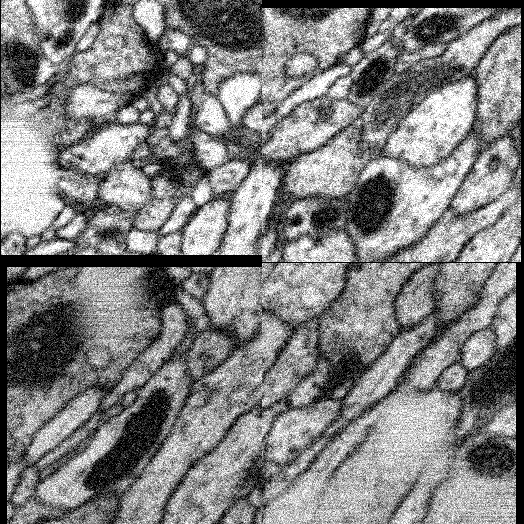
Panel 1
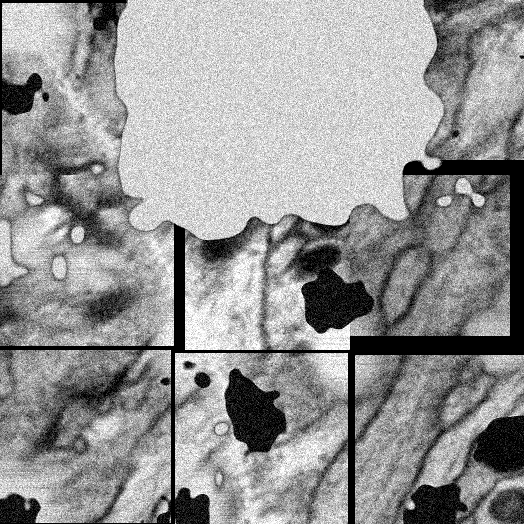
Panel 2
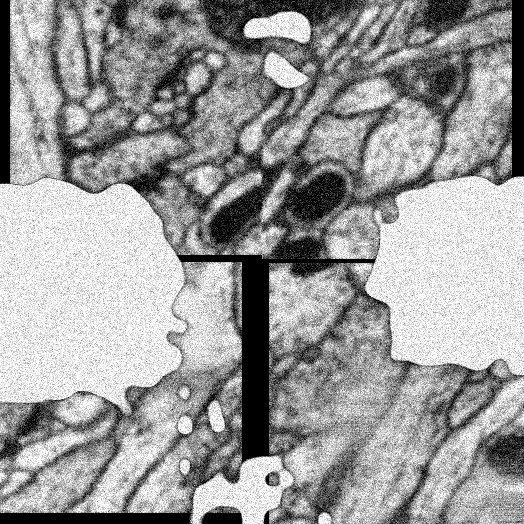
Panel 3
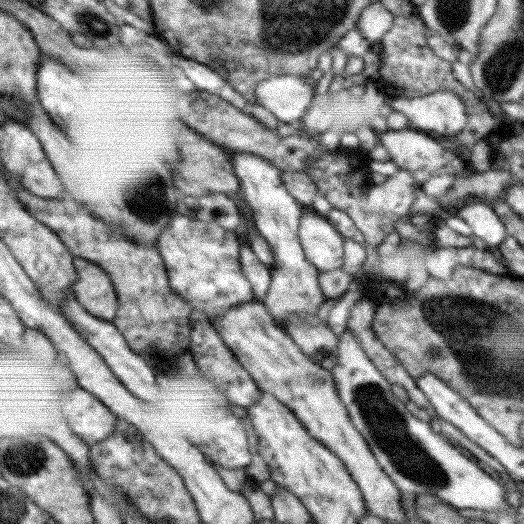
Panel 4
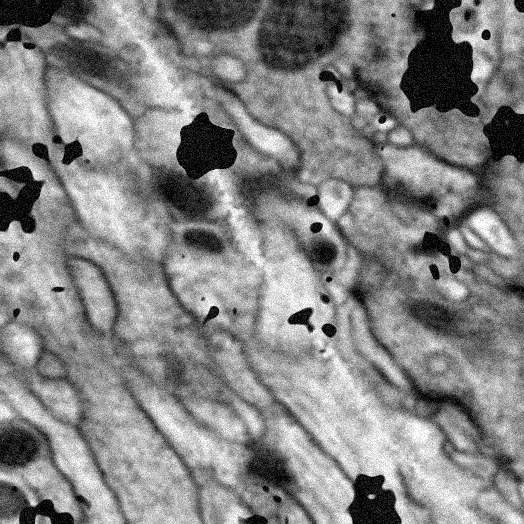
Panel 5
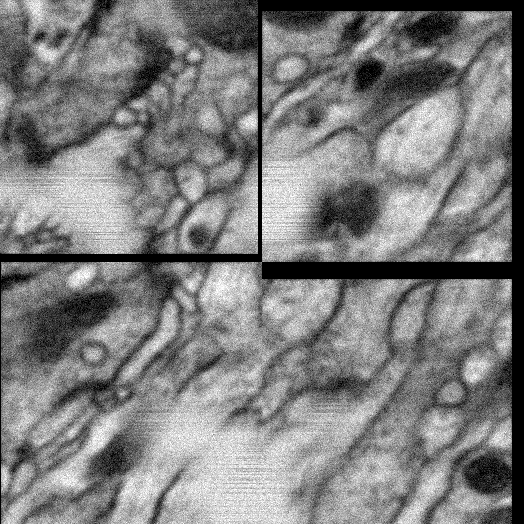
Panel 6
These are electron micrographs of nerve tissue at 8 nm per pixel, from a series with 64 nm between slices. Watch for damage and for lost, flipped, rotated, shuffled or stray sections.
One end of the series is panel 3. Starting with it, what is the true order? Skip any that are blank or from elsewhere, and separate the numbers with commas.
3, 2, 5, 6, 1, 4

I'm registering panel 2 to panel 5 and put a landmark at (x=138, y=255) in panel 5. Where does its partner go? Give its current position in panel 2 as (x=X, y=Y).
(x=360, y=242)

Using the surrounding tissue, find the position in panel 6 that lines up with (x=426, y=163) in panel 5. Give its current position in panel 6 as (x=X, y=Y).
(x=99, y=144)

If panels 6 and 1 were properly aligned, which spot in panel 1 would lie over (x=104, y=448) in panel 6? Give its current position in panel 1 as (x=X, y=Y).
(x=109, y=452)

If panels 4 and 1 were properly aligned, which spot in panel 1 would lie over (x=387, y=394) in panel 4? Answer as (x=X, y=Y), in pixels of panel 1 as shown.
(x=142, y=398)

